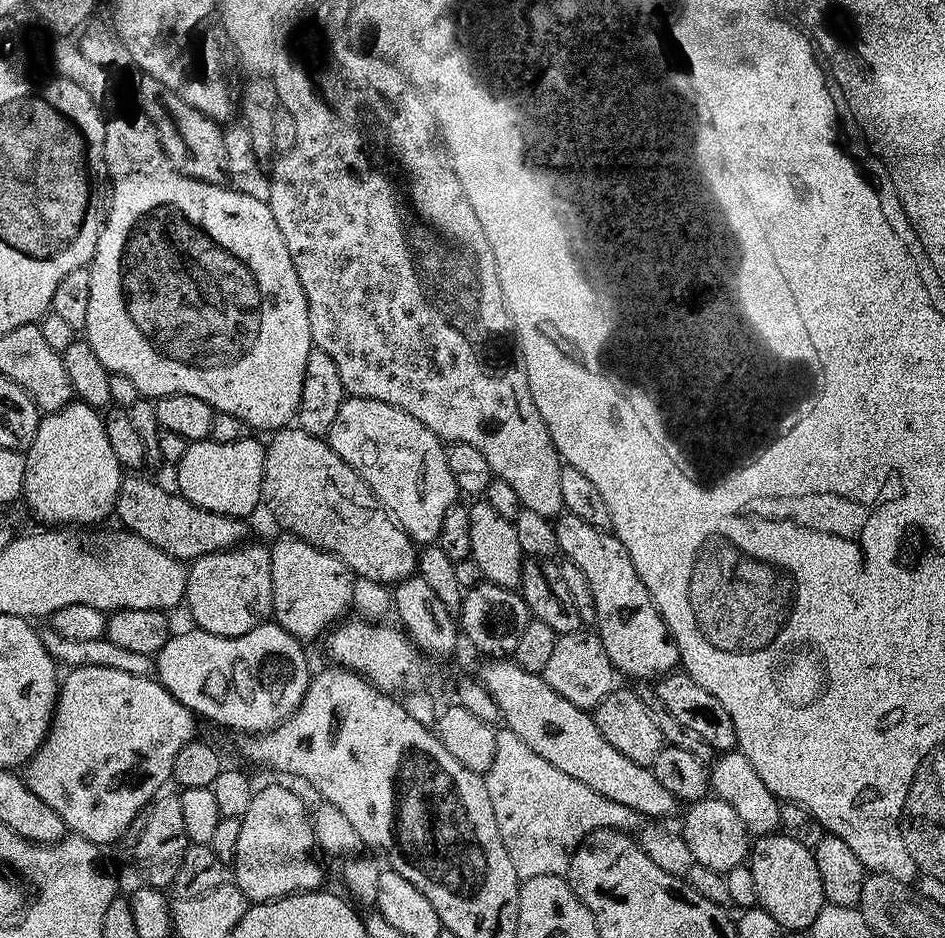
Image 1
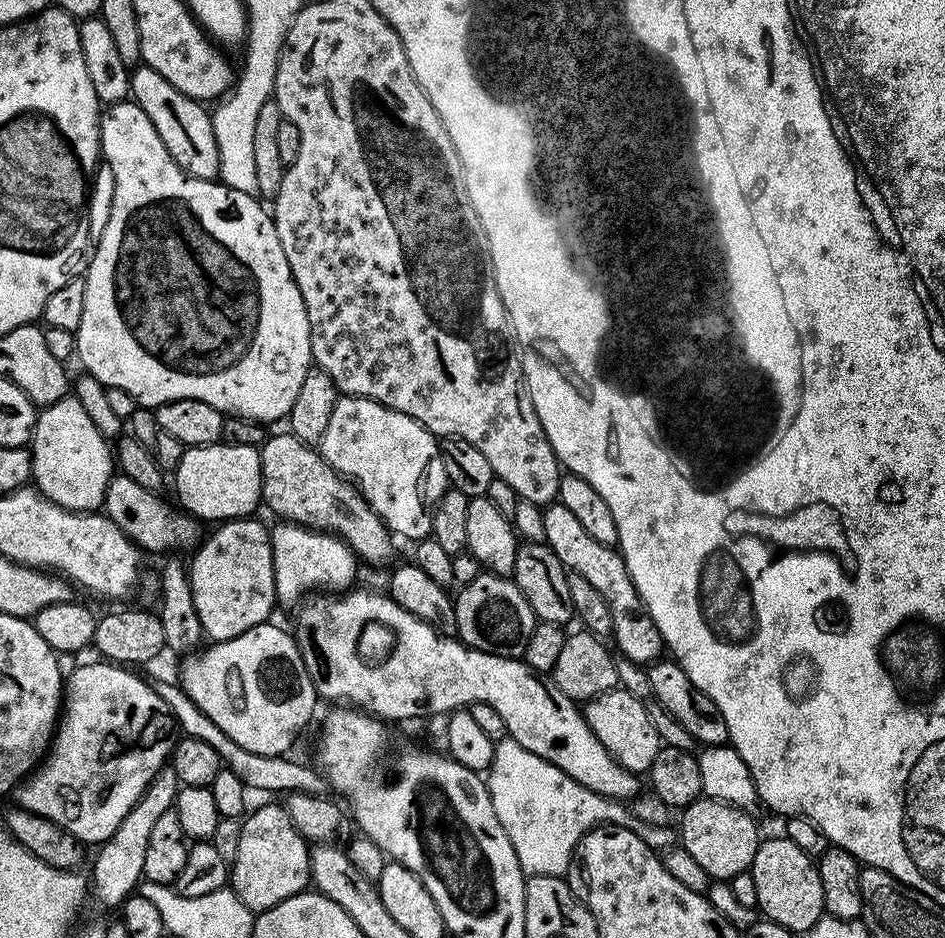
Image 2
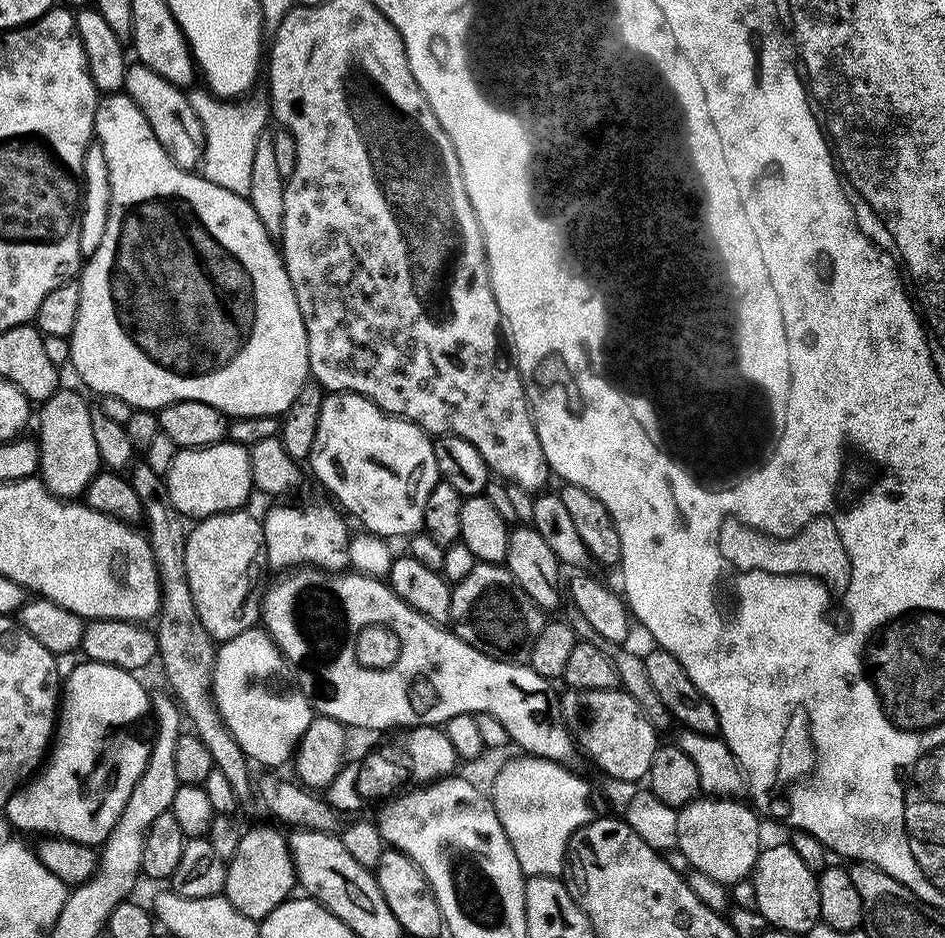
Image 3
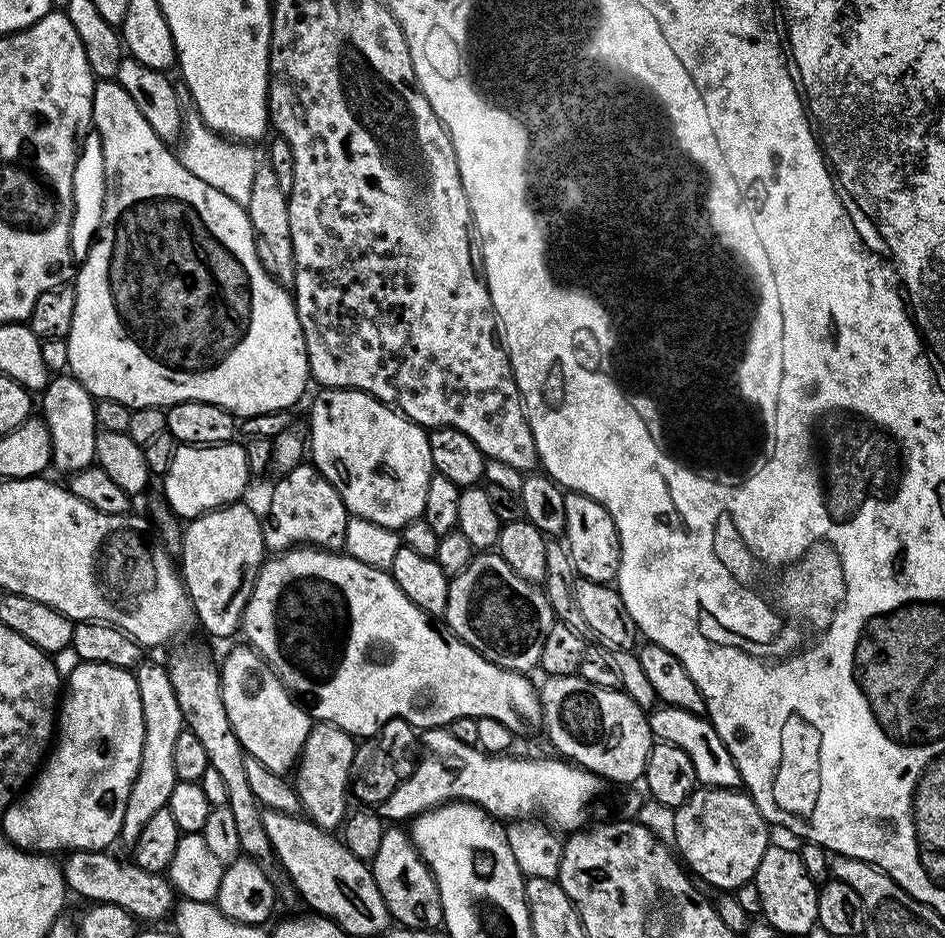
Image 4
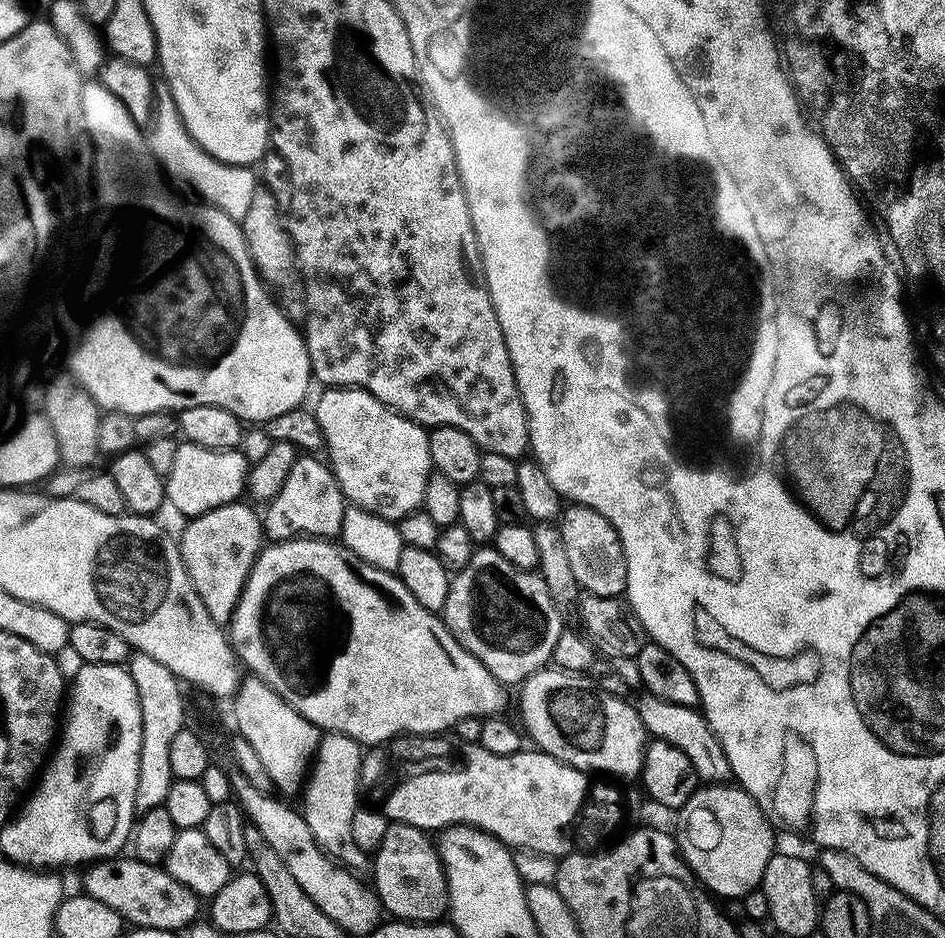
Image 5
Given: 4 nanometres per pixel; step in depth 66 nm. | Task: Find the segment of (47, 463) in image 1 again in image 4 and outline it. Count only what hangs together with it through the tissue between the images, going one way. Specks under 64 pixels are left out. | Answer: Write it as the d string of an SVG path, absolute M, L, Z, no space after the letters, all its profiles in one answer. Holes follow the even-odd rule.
M56 374L48 381L42 393L44 399L44 425L50 430L52 443L52 464L60 472L75 474L83 468L93 467L96 458L96 400L71 374Z

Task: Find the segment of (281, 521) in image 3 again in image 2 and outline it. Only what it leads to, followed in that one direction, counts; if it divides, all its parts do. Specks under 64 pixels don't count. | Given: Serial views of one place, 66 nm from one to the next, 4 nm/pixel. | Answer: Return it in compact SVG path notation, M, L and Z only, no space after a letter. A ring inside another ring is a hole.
M291 522L277 523L277 528L271 529L272 557L274 558L274 582L276 583L276 598L281 605L292 604L304 599L305 596L323 590L328 594L340 594L351 589L356 580L356 564L358 557L352 547L345 544L339 536L331 532L318 532L315 528L304 528L301 524Z

